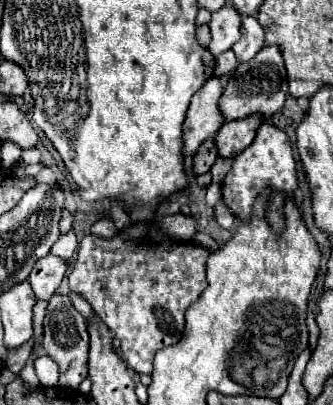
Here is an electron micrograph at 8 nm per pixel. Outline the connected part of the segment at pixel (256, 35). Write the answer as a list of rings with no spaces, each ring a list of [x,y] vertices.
[[[245,17],[243,27],[241,27],[241,39],[233,45],[233,53],[239,63],[253,59],[265,45],[265,35],[263,27],[255,17]]]

